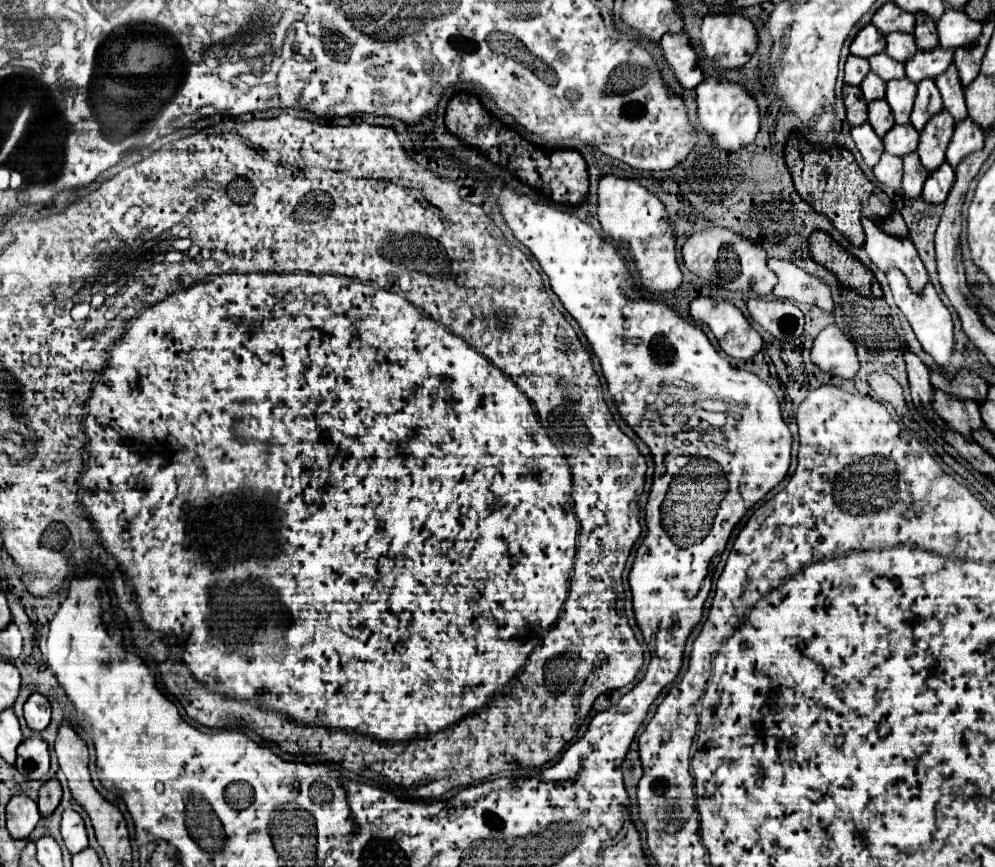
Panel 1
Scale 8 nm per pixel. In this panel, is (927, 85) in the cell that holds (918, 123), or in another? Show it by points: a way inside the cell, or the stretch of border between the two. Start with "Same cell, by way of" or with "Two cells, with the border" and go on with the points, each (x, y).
Same cell, by way of (923, 90)

